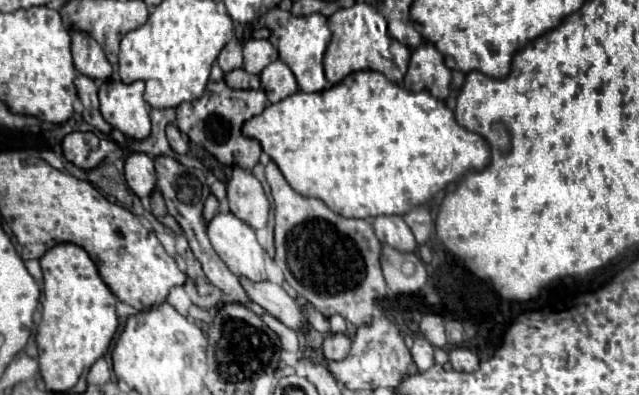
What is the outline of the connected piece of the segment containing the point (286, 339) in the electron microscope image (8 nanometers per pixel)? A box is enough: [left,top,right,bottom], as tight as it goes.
[251,304,299,352]

